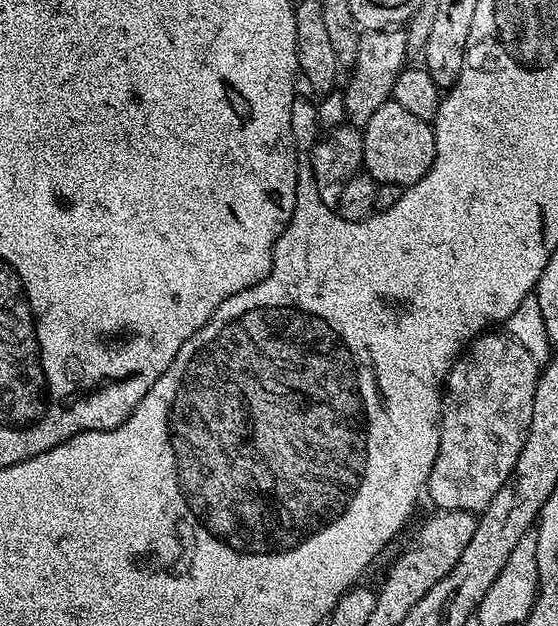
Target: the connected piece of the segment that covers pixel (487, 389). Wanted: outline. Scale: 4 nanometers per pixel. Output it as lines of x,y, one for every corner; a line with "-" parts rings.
487,331
475,337
454,362
444,382
440,447
428,482
428,497
430,493
438,509
477,514
486,508
492,495
500,491
504,479
508,479
512,467
516,467
516,459
530,430
539,372
539,362
532,359
530,352
502,331

